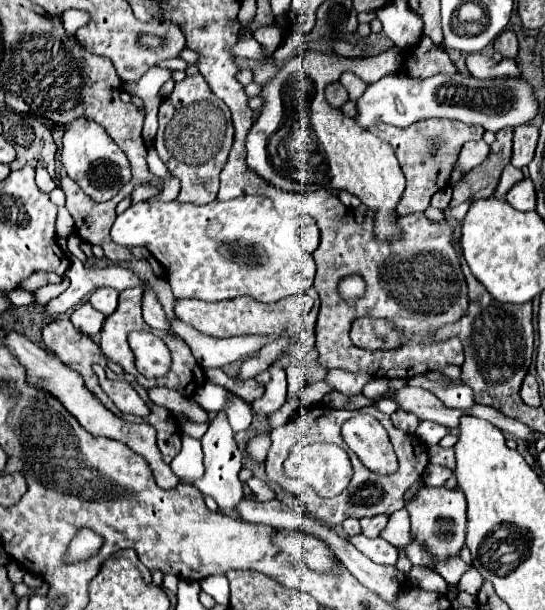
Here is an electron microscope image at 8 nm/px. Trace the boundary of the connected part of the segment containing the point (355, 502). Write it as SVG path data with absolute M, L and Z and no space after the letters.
M349 450L347 452L353 464L353 476L351 482L347 486L347 490L343 490L339 496L335 498L309 498L307 500L307 512L313 518L319 518L331 526L339 526L345 518L365 518L365 516L379 516L379 514L393 514L395 510L403 508L403 494L405 490L411 488L411 484L423 474L423 468L427 466L427 462L423 462L423 458L417 458L415 452L409 454L409 450L399 454L399 472L397 476L377 476L371 474L361 462L359 458Z

